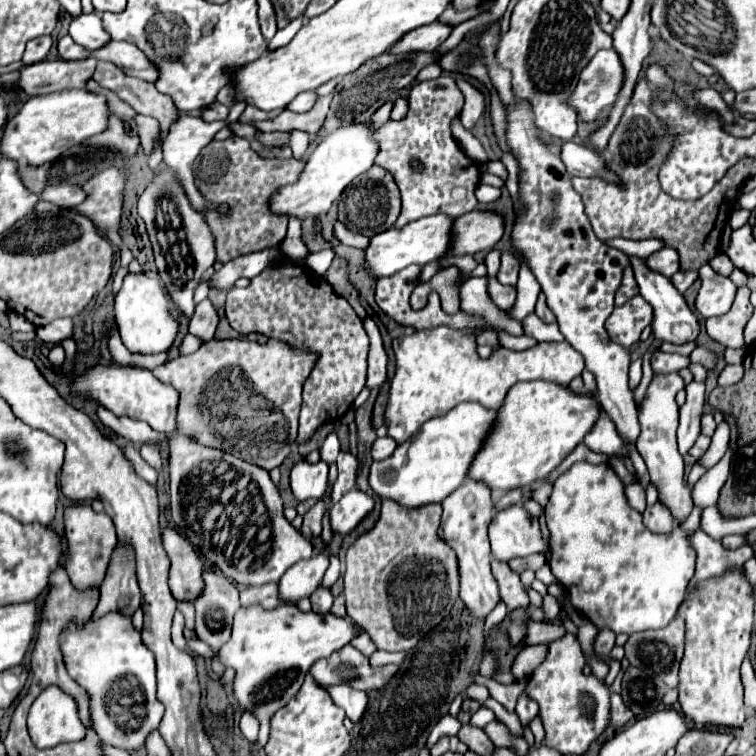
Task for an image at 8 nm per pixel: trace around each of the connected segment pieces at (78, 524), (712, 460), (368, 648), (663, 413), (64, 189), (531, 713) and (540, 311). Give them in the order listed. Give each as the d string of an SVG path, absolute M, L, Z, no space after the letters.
M73 504L65 508L63 524L65 524L65 540L67 540L63 566L71 582L75 584L75 588L101 586L103 576L107 572L111 552L117 544L117 534L115 534L115 526L111 518L105 512L97 514L89 504Z
M721 422L711 438L709 448L705 450L705 454L699 460L695 460L695 464L701 464L705 468L715 466L727 452L727 446L729 446L729 426L727 426L727 422Z
M363 632L359 636L354 638L351 641L351 645L368 657L377 650L374 642L366 632Z
M677 372L665 374L665 376L655 376L645 400L641 402L639 408L639 424L641 424L641 434L637 438L636 447L641 454L651 480L655 482L659 490L659 502L663 502L675 520L683 520L691 514L693 510L693 500L691 500L691 489L684 483L684 461L677 450L677 424L679 424L679 406L675 402L675 394L684 389L685 382Z
M57 184L57 186L45 186L43 192L39 194L41 200L47 200L55 206L77 206L85 200L83 190L77 186L67 186L67 184Z
M521 694L517 700L517 716L523 726L527 726L537 716L537 704L531 698L527 698L525 694Z
M539 294L537 306L535 306L535 314L537 314L543 322L555 322L555 316L553 316L553 312L547 308L547 304L545 304L545 296L543 296L543 294Z

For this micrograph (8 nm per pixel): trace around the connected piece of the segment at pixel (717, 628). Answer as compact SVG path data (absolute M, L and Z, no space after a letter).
M737 568L719 580L699 584L681 606L687 622L687 636L685 656L679 668L679 704L683 716L699 726L741 728L745 722L739 666L747 656L755 624L753 604L751 584L741 574L741 568Z

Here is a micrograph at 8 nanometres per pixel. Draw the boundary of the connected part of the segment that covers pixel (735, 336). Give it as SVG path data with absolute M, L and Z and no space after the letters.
M741 286L735 294L735 300L729 312L707 320L707 334L723 346L745 348L743 328L751 318L751 314L753 314L753 306L749 302L749 288Z

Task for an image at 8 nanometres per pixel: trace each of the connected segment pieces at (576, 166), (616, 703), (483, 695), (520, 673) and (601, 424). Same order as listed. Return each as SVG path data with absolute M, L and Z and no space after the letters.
M573 140L561 144L561 160L571 176L601 176L607 180L617 180L615 174L605 168L603 156Z
M611 694L611 696L615 696L611 700L611 726L621 728L621 726L625 726L633 718L633 714L631 714L631 710L625 708L625 704L623 704L619 694Z
M471 684L471 686L465 690L465 696L471 698L471 700L475 700L475 702L479 702L479 704L483 704L483 702L489 698L490 694L487 686Z
M545 644L539 646L525 646L511 664L511 674L515 676L515 682L525 682L535 666L539 666L545 658Z
M607 414L599 416L599 422L587 432L585 444L593 452L603 452L603 454L609 454L609 456L617 456L617 454L627 456L627 450L625 450L621 438L617 434L617 428Z

